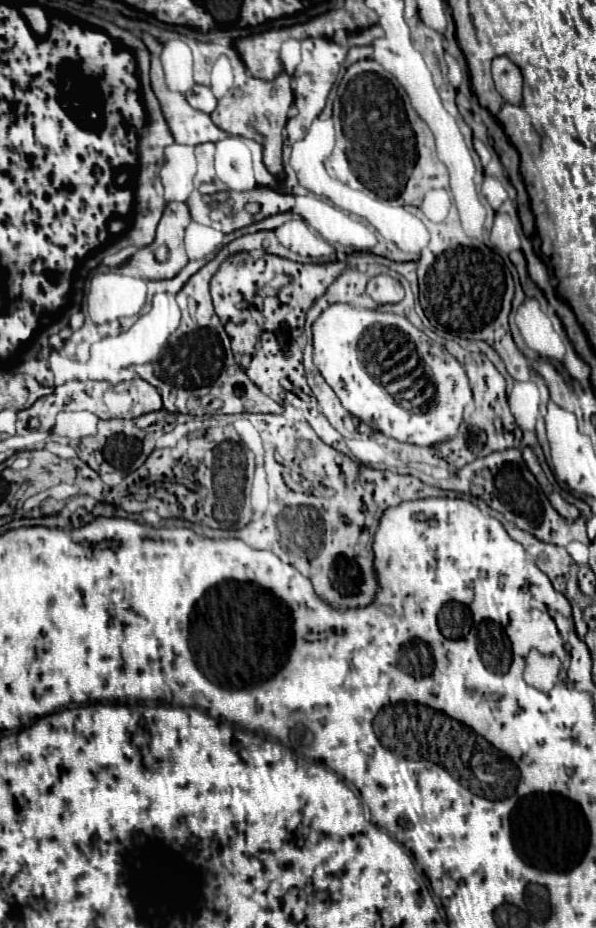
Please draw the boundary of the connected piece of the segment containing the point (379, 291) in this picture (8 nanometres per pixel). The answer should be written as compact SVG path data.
M376 275L368 281L368 295L376 303L400 303L404 299L404 289L400 281L392 279L390 275Z

